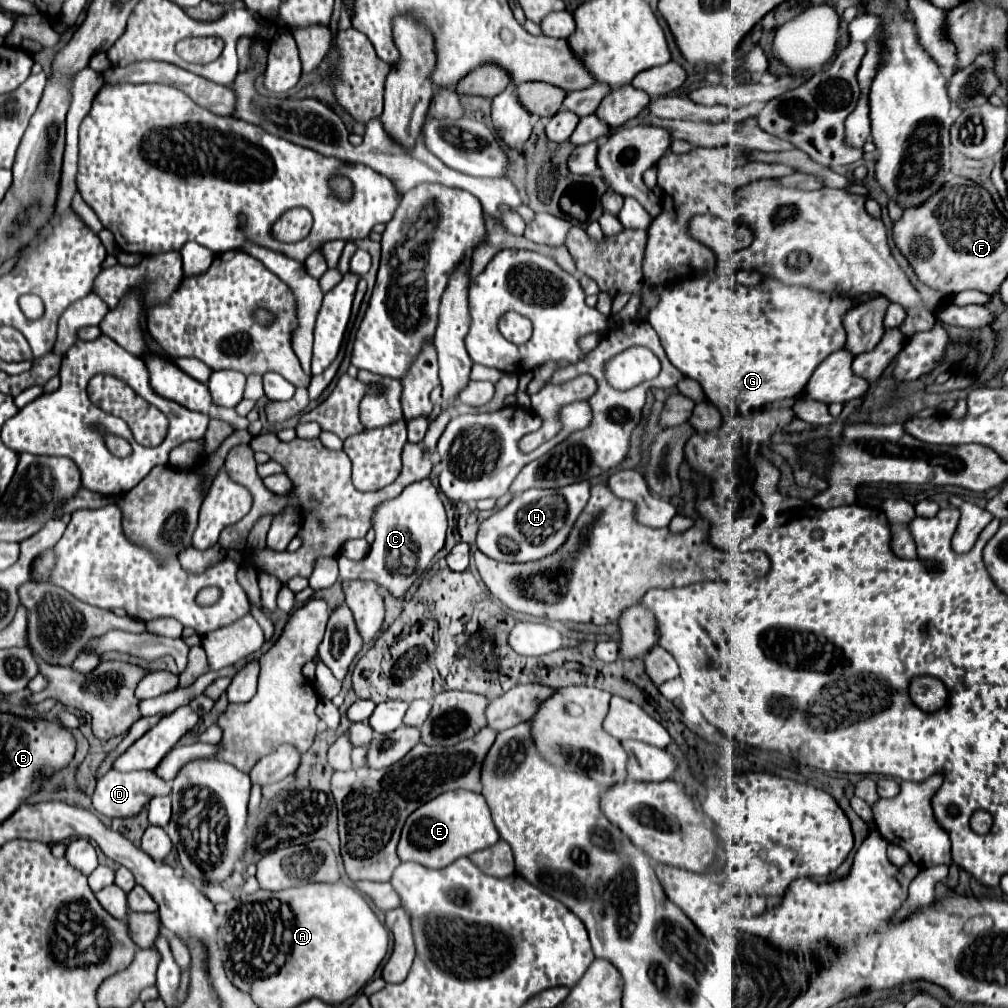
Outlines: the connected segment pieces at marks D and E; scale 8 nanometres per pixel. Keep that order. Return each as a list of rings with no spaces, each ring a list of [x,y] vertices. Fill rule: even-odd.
[[[111,769],[105,777],[101,777],[97,781],[95,793],[93,793],[93,807],[115,819],[115,817],[135,817],[139,815],[145,805],[155,797],[155,795],[169,795],[171,789],[167,789],[167,783],[163,779],[159,779],[153,771],[131,771],[131,773],[117,773],[115,769]]]
[[[447,791],[421,805],[405,821],[397,855],[401,861],[415,861],[425,867],[449,867],[459,857],[467,857],[479,849],[491,847],[499,841],[499,833],[491,821],[489,807],[481,793]]]

